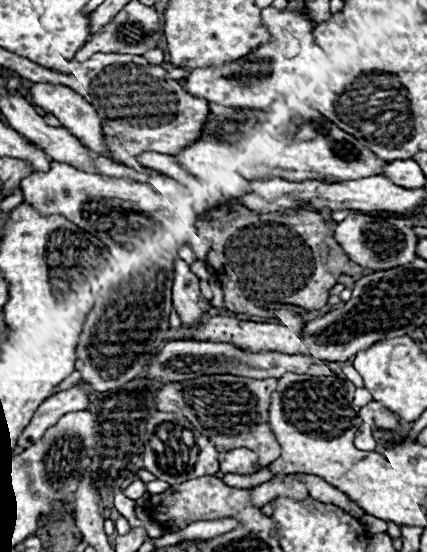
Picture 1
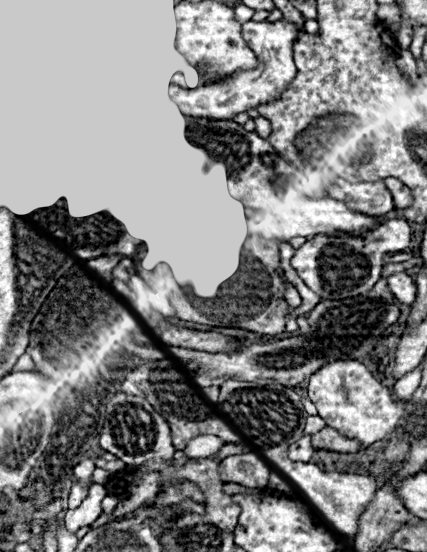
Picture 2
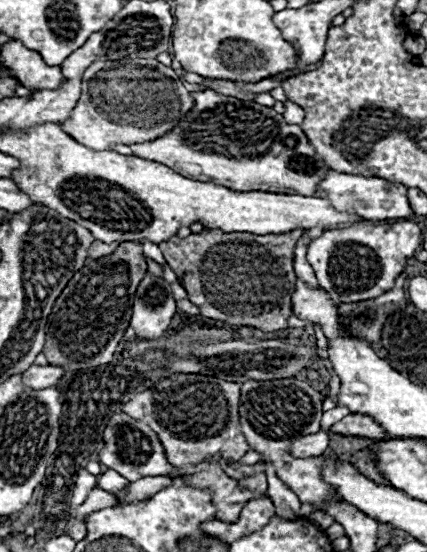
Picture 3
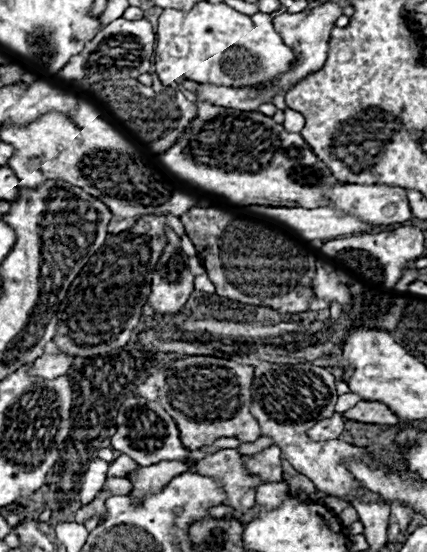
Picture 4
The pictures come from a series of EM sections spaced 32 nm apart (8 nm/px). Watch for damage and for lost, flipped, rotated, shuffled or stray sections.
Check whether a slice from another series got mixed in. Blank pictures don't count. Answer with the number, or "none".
none

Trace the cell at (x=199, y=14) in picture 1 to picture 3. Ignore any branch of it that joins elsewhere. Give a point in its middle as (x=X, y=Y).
(x=231, y=34)

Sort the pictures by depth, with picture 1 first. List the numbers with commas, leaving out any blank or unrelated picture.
1, 2, 4, 3

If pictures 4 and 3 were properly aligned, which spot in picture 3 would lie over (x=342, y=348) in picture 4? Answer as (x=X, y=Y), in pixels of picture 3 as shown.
(x=327, y=364)

